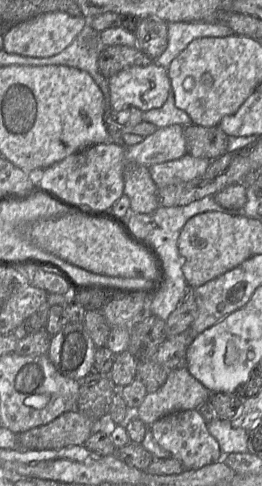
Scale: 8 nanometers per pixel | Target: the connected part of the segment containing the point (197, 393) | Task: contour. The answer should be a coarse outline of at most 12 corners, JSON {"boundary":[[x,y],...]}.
{"boundary":[[186,367],[170,370],[132,413],[151,426],[198,409],[211,392]]}

